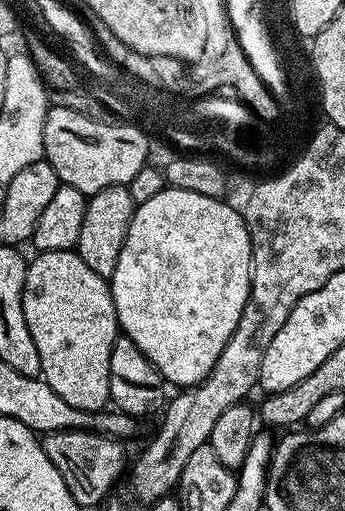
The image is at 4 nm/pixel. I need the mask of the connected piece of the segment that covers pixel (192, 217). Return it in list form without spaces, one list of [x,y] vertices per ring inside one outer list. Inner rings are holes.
[[[164,187],[159,194],[151,199],[136,205],[135,214],[131,216],[129,231],[125,235],[125,243],[121,247],[121,255],[117,259],[117,271],[109,279],[115,314],[119,320],[122,336],[133,339],[141,351],[155,364],[159,374],[163,376],[164,382],[171,381],[175,387],[190,387],[200,385],[213,371],[221,351],[225,351],[225,343],[233,335],[237,327],[237,319],[241,319],[241,311],[249,303],[251,296],[251,236],[247,230],[247,224],[243,221],[243,214],[238,208],[226,205],[226,200],[209,195],[197,195],[197,191],[181,191]]]

